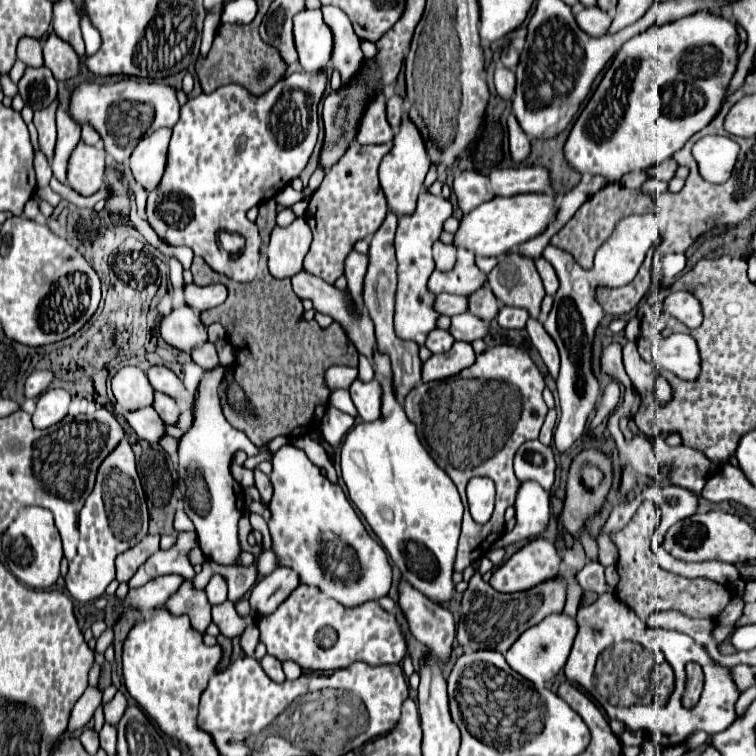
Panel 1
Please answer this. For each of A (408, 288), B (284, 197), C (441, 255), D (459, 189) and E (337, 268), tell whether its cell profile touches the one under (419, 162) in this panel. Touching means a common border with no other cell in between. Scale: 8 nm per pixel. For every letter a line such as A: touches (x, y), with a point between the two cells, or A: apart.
A: touches (415, 206)
B: apart
C: apart
D: apart
E: touches (379, 180)

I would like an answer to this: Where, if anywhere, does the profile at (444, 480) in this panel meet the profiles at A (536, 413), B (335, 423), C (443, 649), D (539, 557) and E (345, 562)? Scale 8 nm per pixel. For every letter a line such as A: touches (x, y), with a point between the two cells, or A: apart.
A: touches (427, 448)
B: touches (347, 432)
C: touches (422, 593)
D: apart
E: touches (382, 545)

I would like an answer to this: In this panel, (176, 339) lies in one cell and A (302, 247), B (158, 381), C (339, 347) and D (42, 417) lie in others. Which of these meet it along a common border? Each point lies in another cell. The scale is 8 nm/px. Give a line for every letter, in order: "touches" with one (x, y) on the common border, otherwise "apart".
A: apart
B: apart
C: touches (201, 320)
D: apart

